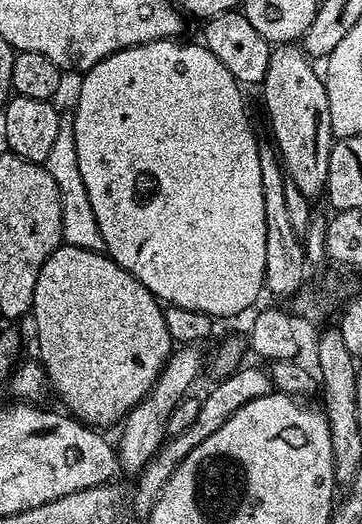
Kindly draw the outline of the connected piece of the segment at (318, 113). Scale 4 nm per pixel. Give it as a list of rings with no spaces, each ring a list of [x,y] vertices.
[[[296,44],[276,46],[269,54],[269,66],[267,75],[263,82],[265,89],[265,109],[273,120],[272,140],[280,156],[281,163],[288,180],[299,187],[303,196],[310,199],[319,198],[325,192],[327,183],[327,163],[331,155],[331,147],[334,143],[333,132],[331,131],[331,107],[327,107],[327,91],[320,72],[313,70],[314,62],[306,57],[304,48]]]

